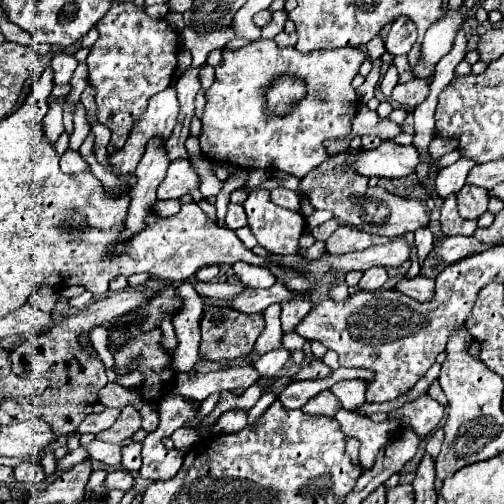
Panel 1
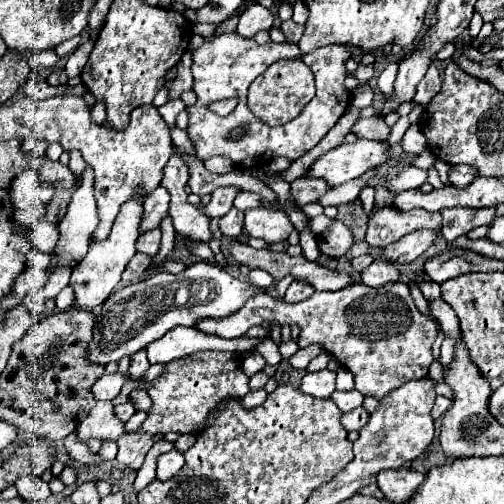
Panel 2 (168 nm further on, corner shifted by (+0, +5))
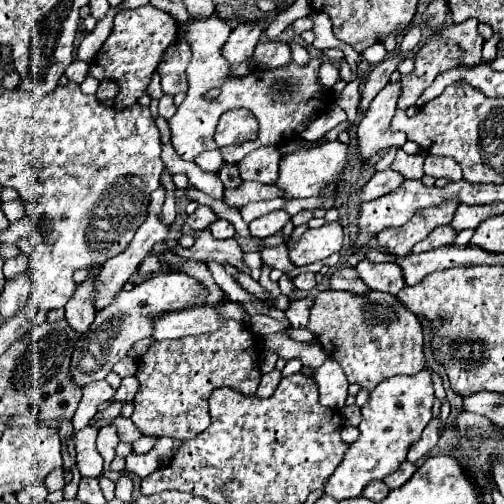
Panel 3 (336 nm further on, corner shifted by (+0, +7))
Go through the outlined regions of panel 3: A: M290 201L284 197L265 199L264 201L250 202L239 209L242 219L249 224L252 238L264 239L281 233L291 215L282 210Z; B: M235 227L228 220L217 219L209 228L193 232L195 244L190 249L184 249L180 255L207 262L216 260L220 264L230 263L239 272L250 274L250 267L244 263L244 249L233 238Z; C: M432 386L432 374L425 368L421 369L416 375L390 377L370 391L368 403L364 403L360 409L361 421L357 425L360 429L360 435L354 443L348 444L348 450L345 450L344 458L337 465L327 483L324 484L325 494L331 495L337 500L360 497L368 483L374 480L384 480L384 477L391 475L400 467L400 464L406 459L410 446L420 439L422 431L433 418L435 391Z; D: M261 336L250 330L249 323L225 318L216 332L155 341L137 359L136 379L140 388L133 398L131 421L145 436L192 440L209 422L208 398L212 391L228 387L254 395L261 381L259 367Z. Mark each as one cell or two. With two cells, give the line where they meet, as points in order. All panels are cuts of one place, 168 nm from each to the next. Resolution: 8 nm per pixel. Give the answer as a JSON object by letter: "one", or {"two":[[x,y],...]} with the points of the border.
{"A":{"two":[[281,210],[274,209],[262,214],[249,224]]},"B":{"two":[[209,228],[208,230],[218,239],[232,238]]},"C":"one","D":"one"}

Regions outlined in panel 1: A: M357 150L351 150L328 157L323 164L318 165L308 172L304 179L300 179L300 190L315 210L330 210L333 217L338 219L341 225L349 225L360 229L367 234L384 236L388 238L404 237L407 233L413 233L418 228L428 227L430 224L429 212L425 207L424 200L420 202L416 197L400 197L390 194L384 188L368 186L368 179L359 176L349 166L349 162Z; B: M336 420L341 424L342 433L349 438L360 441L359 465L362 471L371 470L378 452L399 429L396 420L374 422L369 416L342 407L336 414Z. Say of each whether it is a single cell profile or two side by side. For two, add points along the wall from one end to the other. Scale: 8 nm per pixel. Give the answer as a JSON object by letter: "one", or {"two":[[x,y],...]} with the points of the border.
{"A":"one","B":"one"}

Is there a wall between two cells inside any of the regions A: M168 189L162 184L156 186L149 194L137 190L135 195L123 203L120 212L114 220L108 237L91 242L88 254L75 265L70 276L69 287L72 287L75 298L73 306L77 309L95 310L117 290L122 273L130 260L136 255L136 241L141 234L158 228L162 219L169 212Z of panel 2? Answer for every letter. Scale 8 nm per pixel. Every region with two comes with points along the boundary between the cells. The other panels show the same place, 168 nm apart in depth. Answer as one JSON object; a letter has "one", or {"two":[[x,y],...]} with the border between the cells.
{"A":{"two":[[147,194],[143,200],[142,222],[139,226],[140,234]]}}

